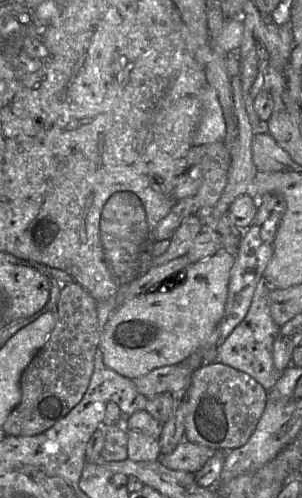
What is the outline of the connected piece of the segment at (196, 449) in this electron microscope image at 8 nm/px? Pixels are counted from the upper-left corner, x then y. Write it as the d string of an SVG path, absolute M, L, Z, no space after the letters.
M183 440L179 445L177 445L177 447L171 453L161 456L159 458L159 461L169 469L195 473L205 465L205 463L209 458L211 458L217 453L226 453L226 452L219 452L215 449L197 443L193 443L187 440Z

